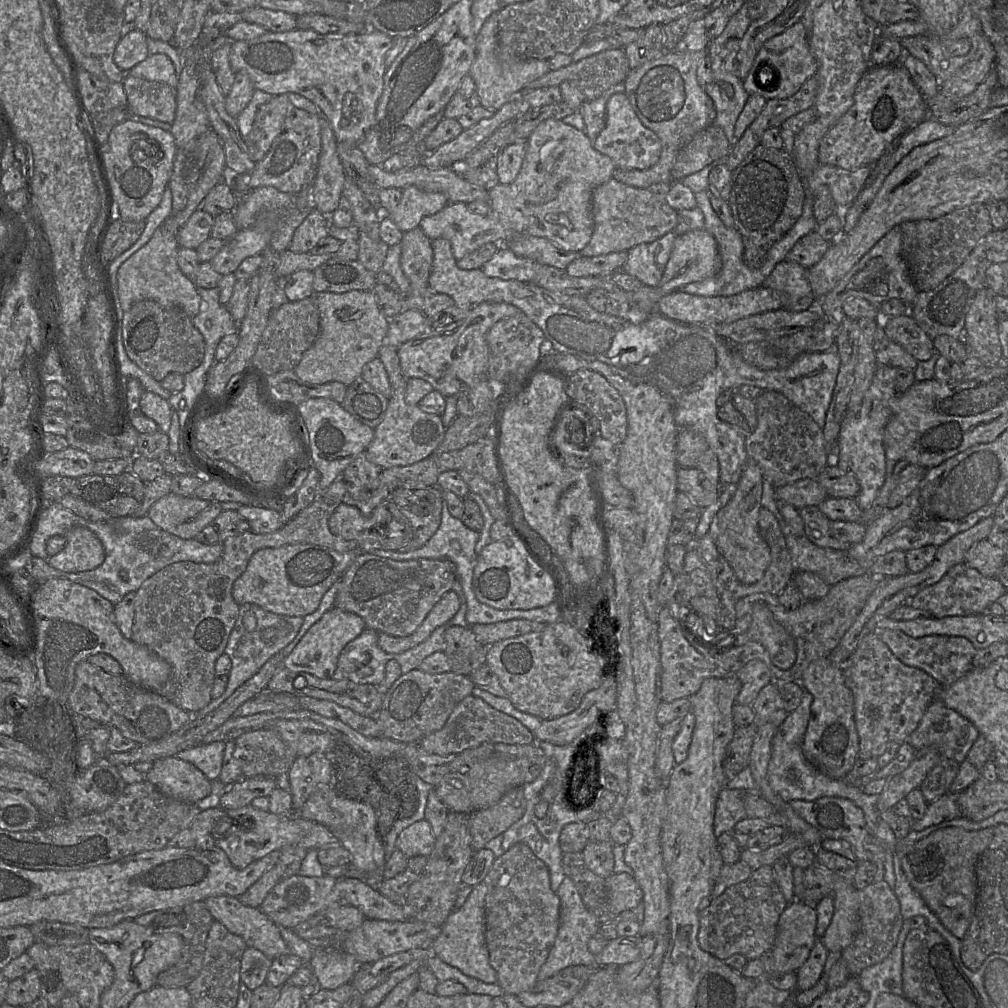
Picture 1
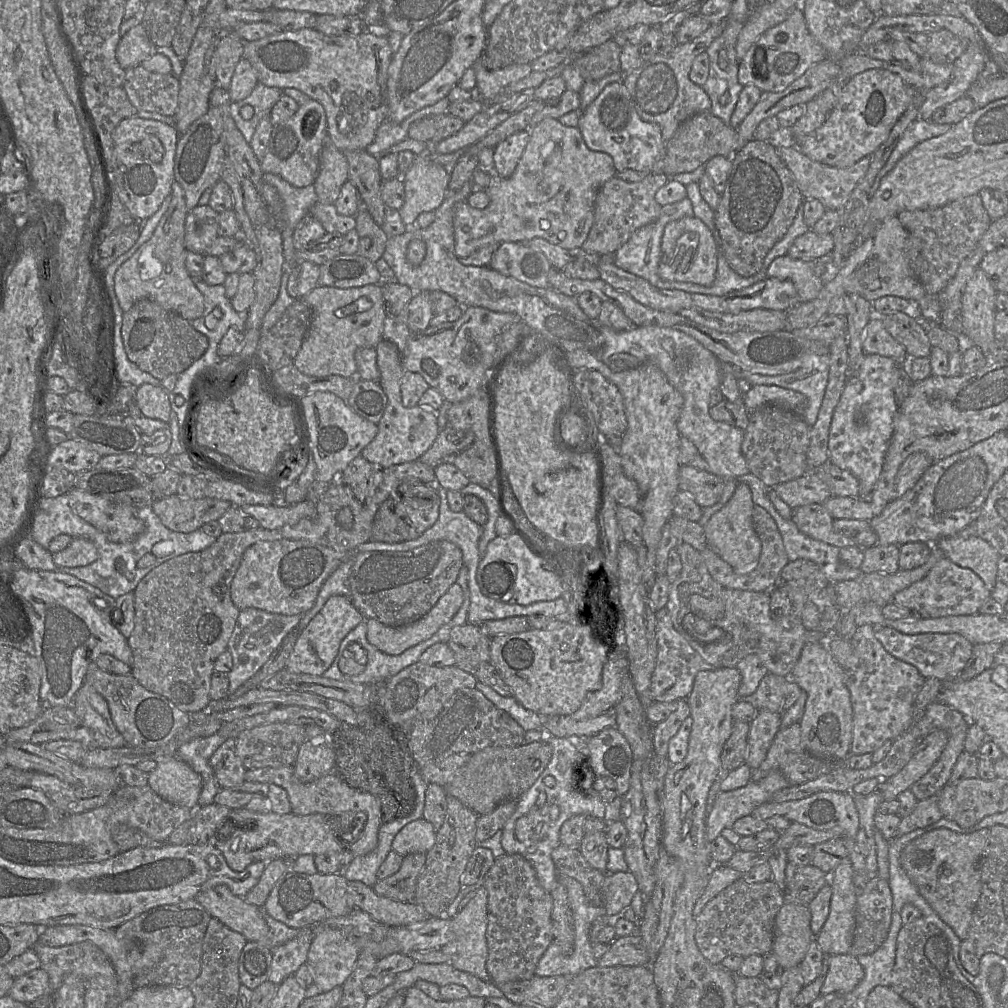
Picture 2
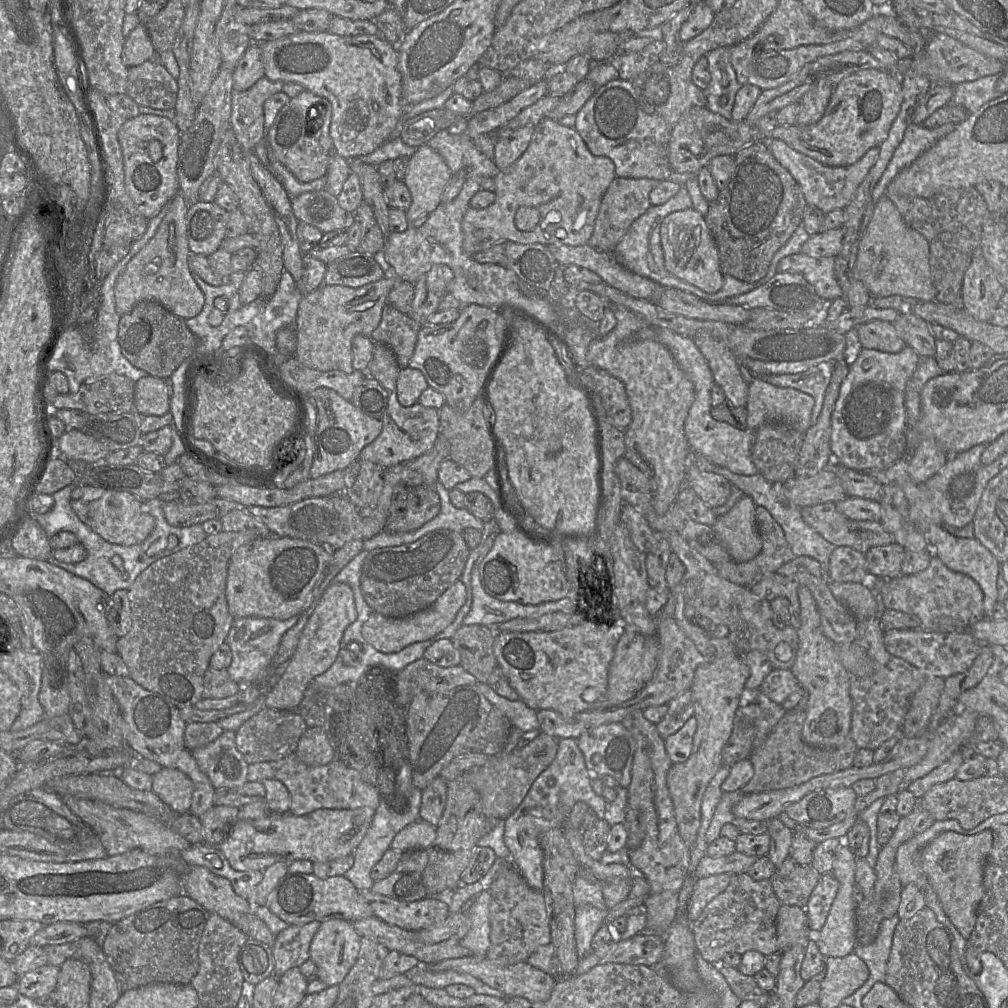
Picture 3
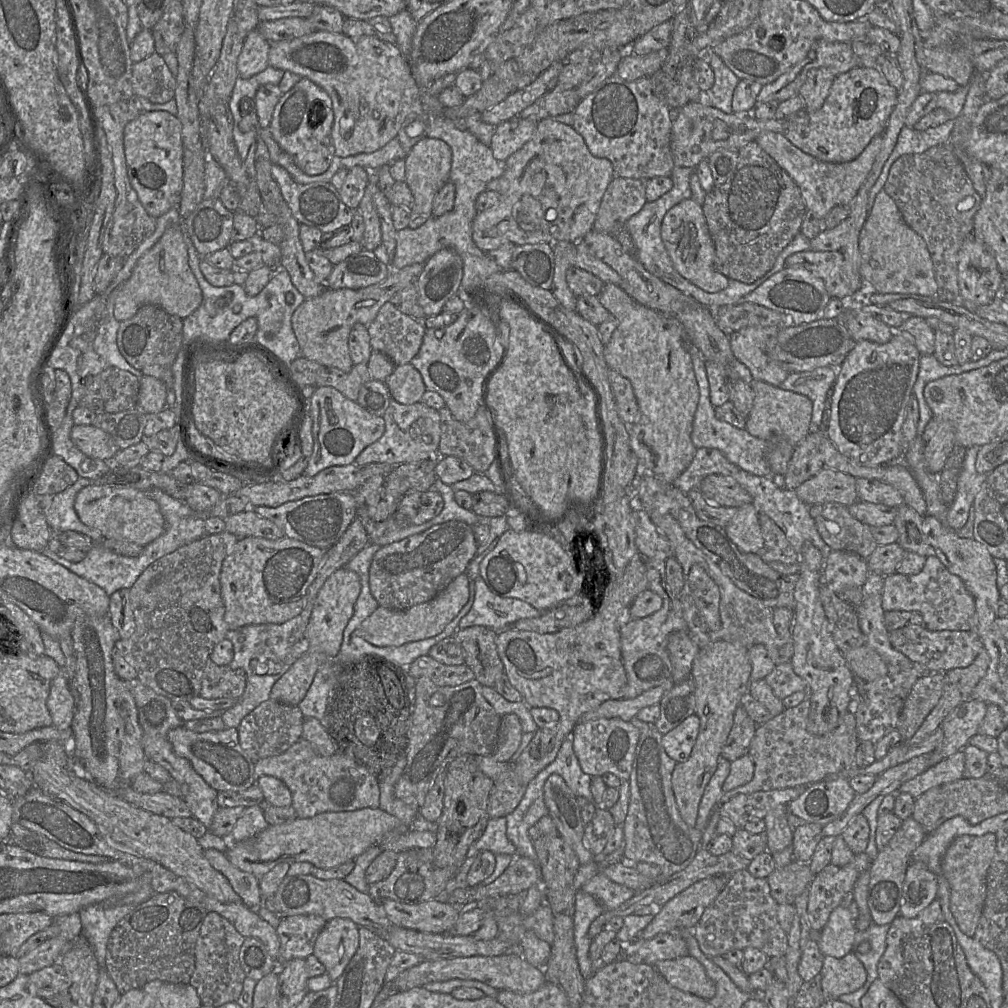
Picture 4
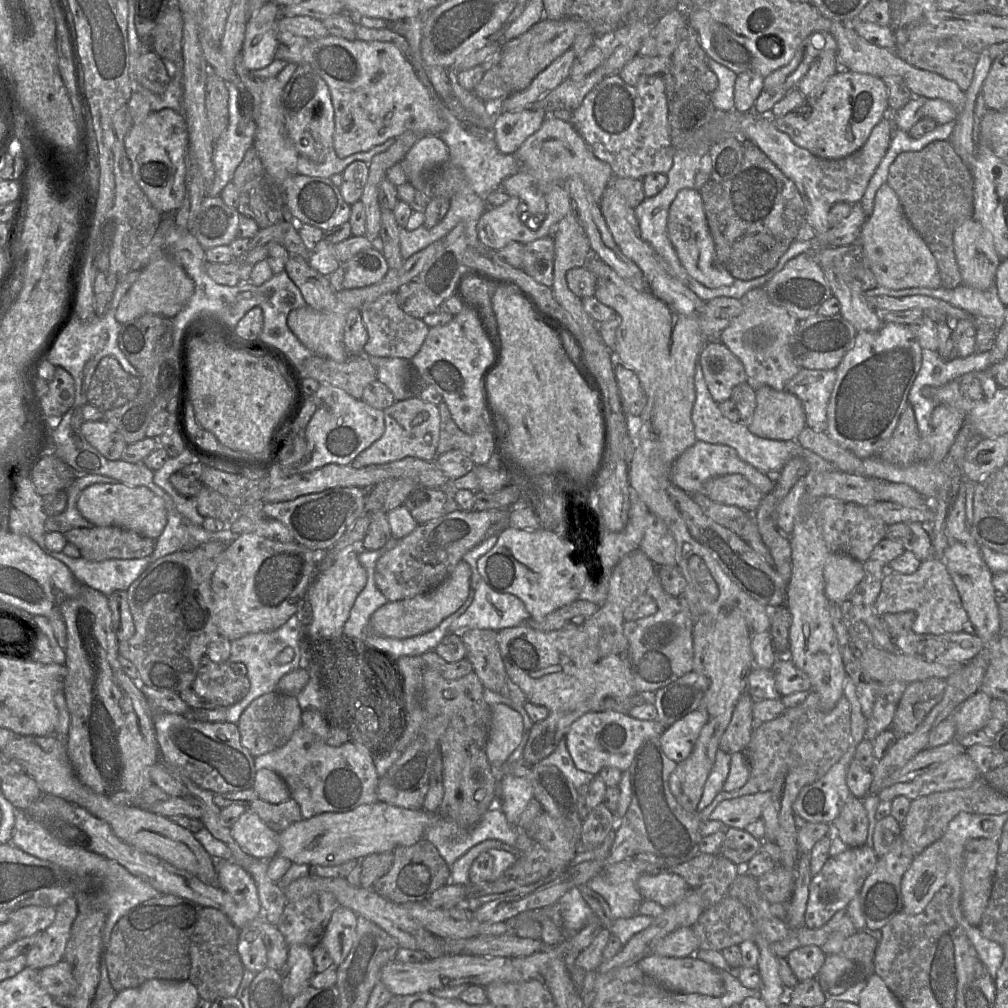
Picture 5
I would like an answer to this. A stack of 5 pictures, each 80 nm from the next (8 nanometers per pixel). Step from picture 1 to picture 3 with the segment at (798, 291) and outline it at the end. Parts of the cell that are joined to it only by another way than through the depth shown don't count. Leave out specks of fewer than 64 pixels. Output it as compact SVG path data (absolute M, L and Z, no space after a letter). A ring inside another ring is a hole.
M796 253L784 257L777 266L777 273L801 274L823 300L834 300L843 296L835 275L835 257L811 257Z

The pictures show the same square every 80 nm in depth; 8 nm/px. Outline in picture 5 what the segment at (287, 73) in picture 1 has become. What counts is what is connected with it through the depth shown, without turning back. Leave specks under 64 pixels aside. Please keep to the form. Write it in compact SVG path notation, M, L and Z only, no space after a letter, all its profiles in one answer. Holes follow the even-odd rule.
M328 34L305 44L279 44L275 59L309 65L327 83L334 108L334 149L339 158L366 152L408 130L425 136L446 128L436 101L393 43L350 41Z

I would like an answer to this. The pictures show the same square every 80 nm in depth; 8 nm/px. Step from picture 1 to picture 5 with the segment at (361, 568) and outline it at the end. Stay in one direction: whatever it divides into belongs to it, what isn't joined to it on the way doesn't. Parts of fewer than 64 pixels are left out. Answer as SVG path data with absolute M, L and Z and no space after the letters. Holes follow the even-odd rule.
M510 509L457 510L418 525L377 560L374 572L377 588L388 602L409 599L435 589L450 575L463 556L486 537L491 526L506 523L506 519L509 522L509 512Z

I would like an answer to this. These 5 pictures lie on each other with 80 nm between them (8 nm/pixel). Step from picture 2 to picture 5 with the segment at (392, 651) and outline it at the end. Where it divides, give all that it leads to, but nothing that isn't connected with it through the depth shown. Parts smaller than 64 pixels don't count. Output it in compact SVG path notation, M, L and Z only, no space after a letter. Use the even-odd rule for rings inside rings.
M461 560L435 589L409 599L387 602L376 610L370 618L369 632L396 640L417 638L430 632L465 603L469 595L470 579L471 568L468 563Z

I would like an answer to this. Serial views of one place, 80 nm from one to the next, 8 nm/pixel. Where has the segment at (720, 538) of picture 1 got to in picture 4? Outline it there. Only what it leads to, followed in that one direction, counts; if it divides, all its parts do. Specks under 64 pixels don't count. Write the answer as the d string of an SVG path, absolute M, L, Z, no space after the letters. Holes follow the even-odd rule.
M754 504L740 507L724 528L730 540L744 553L759 553L764 538L759 522L759 512Z

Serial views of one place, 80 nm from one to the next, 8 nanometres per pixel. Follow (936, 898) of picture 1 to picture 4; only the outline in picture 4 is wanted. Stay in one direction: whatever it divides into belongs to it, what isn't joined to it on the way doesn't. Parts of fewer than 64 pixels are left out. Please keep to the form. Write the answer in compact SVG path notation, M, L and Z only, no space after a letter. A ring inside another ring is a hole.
M986 833L981 836L961 835L948 846L942 860L942 872L950 885L950 910L967 936L973 937L986 899L986 877L996 850L996 836Z

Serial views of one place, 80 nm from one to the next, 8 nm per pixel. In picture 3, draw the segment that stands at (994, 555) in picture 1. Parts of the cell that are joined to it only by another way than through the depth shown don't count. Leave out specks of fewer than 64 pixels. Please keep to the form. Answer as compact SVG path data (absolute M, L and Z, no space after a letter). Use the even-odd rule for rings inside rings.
M932 524L924 533L934 556L937 556L949 569L973 578L983 591L983 610L985 617L991 617L994 605L998 601L997 576L1001 563L978 539L962 538L950 534L942 526Z

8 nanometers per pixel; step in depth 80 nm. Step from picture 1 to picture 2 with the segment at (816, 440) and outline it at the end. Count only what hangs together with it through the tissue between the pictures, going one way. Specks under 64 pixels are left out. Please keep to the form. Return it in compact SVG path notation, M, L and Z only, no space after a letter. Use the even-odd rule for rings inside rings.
M765 404L750 413L750 421L744 432L742 452L749 471L759 477L768 488L797 479L809 472L807 451L810 444L811 426L789 410Z

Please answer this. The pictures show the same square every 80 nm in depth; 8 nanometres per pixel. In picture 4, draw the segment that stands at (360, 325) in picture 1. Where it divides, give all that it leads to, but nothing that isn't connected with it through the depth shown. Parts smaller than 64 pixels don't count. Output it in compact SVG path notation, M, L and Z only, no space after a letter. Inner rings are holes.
M415 263L401 269L390 269L390 273L380 282L361 289L331 289L326 288L319 296L307 298L295 310L291 324L299 343L302 357L315 361L327 367L335 367L344 372L350 372L354 366L348 349L348 337L356 323L368 326L376 318L380 308L400 290L415 282L424 268L423 263Z

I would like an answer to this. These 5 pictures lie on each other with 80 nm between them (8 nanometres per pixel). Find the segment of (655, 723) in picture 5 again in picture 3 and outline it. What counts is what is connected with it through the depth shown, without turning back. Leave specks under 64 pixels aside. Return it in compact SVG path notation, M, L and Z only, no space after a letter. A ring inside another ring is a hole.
M621 722L590 729L577 738L577 744L592 775L610 775L620 787L628 789L635 741Z

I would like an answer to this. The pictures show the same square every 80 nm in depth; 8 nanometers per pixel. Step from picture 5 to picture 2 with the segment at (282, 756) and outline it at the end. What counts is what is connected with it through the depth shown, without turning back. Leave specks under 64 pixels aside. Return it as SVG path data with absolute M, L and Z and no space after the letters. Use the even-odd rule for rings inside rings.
M294 765L292 766L284 766L280 768L256 768L246 770L245 773L245 781L249 782L259 782L259 783L267 783L267 784L275 784L282 788L284 788L288 794L288 798L290 801L292 813L298 816L306 816L314 813L324 814L324 815L340 815L346 812L362 812L367 815L367 819L364 825L362 832L360 833L359 838L351 843L347 844L345 842L345 849L349 850L354 856L362 856L373 851L378 844L378 831L382 822L382 810L381 803L377 797L374 795L354 789L350 787L336 772L331 772L325 776L317 778L310 782L302 782L300 781L294 771Z

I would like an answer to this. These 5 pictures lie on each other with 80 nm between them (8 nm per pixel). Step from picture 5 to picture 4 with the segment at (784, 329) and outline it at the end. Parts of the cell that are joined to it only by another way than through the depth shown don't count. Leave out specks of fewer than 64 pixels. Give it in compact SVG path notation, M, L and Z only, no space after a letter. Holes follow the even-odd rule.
M745 327L729 335L731 349L736 359L746 365L753 380L780 386L789 372L773 362L766 354L767 344L782 327Z

